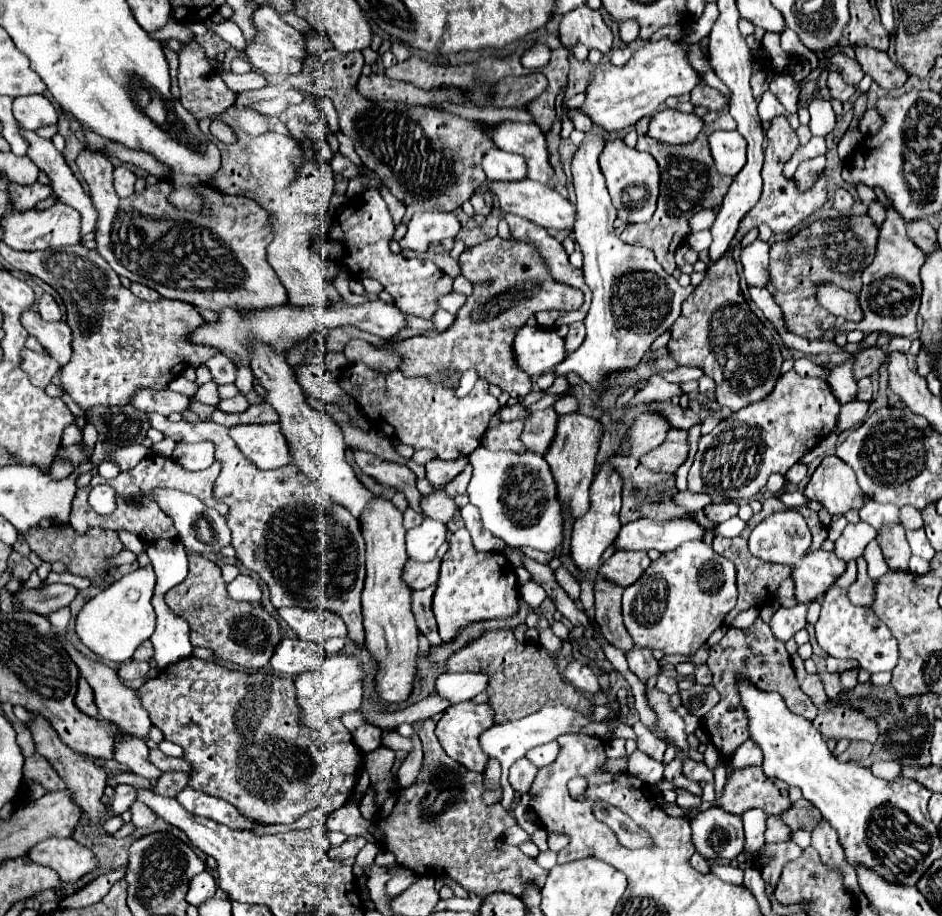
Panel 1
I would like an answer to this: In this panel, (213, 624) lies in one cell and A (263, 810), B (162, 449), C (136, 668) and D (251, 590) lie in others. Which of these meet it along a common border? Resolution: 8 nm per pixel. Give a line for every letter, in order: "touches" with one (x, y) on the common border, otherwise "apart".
A: touches (252, 670)
B: apart
C: apart
D: touches (239, 600)

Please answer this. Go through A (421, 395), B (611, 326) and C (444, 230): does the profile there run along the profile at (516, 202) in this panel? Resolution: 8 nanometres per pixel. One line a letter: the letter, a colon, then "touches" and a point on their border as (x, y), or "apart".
A: apart
B: touches (575, 217)
C: apart

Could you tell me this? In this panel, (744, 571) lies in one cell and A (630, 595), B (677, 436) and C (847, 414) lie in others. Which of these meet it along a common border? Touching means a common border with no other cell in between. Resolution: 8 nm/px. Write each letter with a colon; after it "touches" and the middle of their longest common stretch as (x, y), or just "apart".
A: touches (735, 580)
B: apart
C: apart

